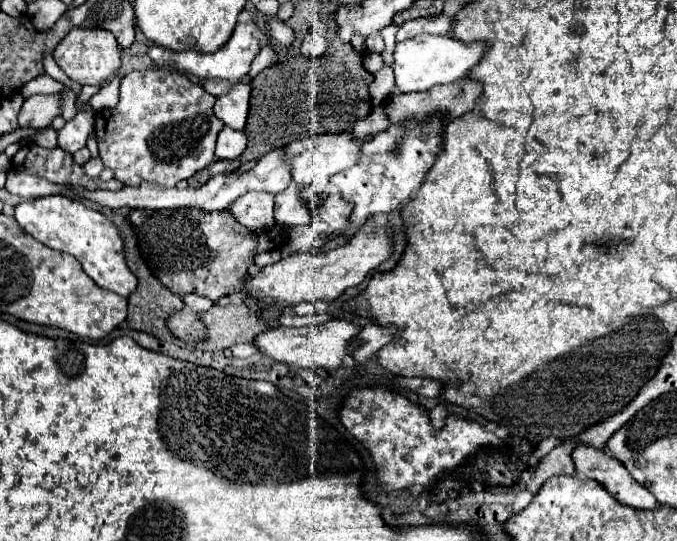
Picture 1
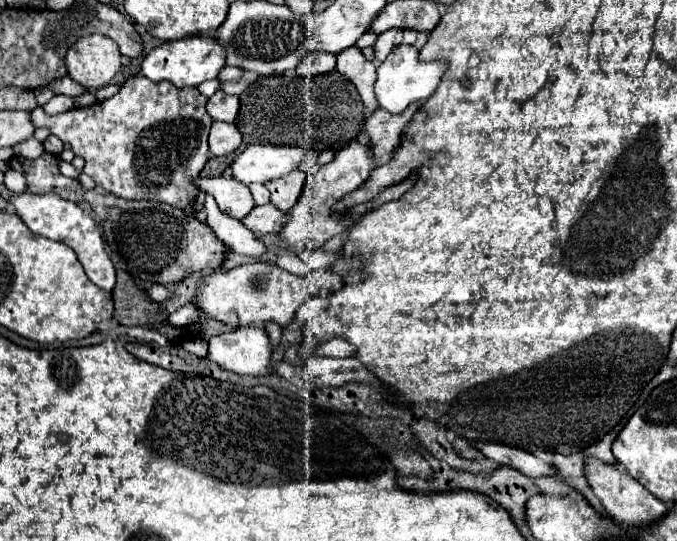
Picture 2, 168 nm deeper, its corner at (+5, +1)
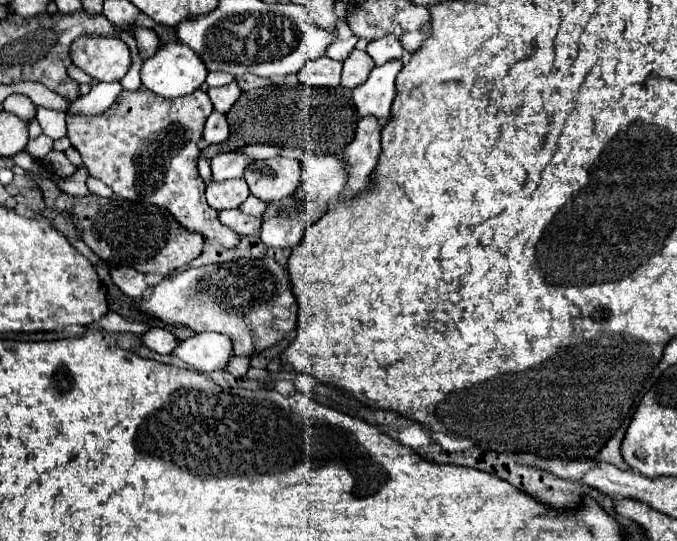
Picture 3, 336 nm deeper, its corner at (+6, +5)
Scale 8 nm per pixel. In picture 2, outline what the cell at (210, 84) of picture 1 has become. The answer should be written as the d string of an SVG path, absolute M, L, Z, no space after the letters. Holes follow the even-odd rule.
M247 72L247 74L243 74L243 78L239 78L239 80L231 80L231 82L221 84L221 90L227 92L227 94L237 94L237 96L241 96L241 94L249 88L249 84L253 84L255 80L257 80L257 76Z

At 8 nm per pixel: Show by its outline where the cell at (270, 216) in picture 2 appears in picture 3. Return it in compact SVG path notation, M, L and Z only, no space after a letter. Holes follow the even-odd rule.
M240 208L238 210L222 210L218 212L218 220L232 228L236 234L240 236L252 236L252 234L258 234L260 232L260 226L264 222L262 216L248 216L244 214Z

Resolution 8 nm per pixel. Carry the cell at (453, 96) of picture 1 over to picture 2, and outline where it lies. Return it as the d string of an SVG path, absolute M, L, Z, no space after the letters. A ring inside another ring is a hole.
M411 104L407 112L403 114L391 114L383 110L375 110L367 120L365 120L365 130L369 134L369 148L375 156L375 160L383 160L387 154L391 154L397 144L400 144L401 134L409 118L417 112L419 104Z

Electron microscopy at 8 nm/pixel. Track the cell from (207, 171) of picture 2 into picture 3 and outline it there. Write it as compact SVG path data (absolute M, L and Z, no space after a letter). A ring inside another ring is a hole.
M302 82L266 86L242 92L240 100L226 114L230 138L224 144L214 144L202 150L202 158L212 160L216 154L238 150L246 144L276 144L280 148L304 148L312 154L340 154L354 138L358 114L350 96L338 88L310 88Z

